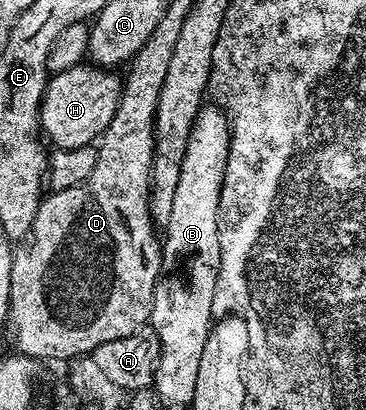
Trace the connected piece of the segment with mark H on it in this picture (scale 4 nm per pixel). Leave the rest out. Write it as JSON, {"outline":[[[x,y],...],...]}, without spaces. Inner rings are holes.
{"outline":[[[84,63],[56,73],[48,80],[43,106],[39,109],[39,123],[42,136],[48,142],[51,140],[55,149],[85,147],[103,136],[123,94],[124,78],[115,73],[118,72],[107,67]]]}

